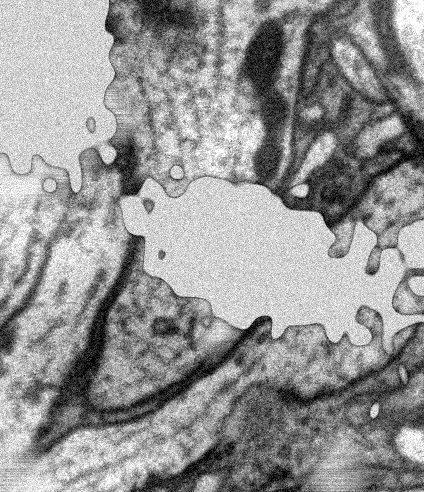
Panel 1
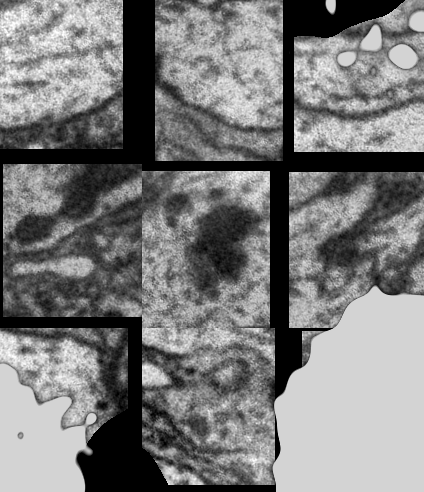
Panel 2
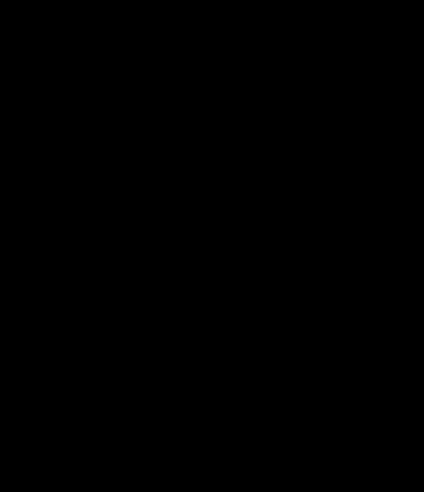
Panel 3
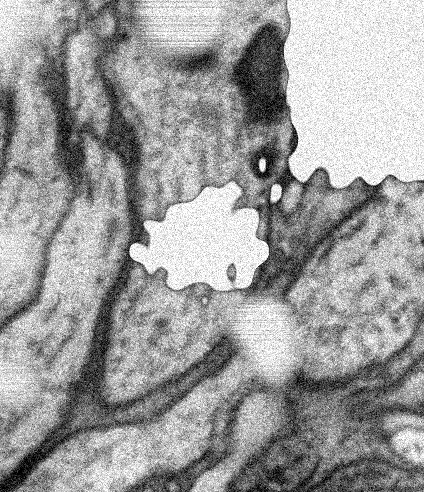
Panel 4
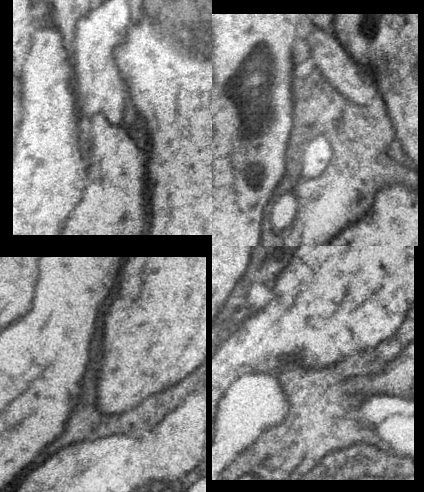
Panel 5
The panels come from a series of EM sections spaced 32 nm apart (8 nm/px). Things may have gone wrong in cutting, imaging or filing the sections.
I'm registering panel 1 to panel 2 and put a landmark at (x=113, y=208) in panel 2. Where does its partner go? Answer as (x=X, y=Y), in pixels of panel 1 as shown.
(x=296, y=83)

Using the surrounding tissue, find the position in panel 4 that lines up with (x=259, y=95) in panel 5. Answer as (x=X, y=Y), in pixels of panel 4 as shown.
(x=266, y=82)

